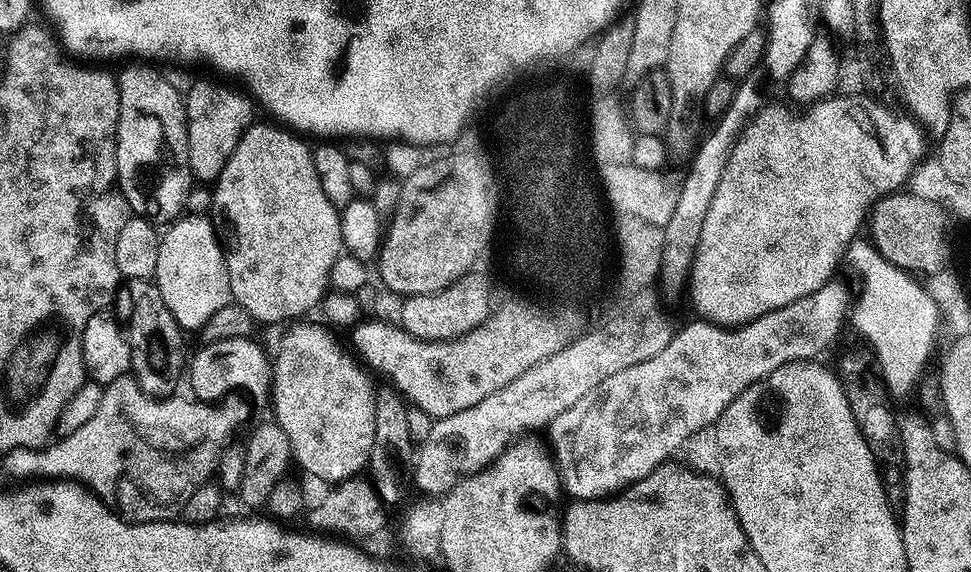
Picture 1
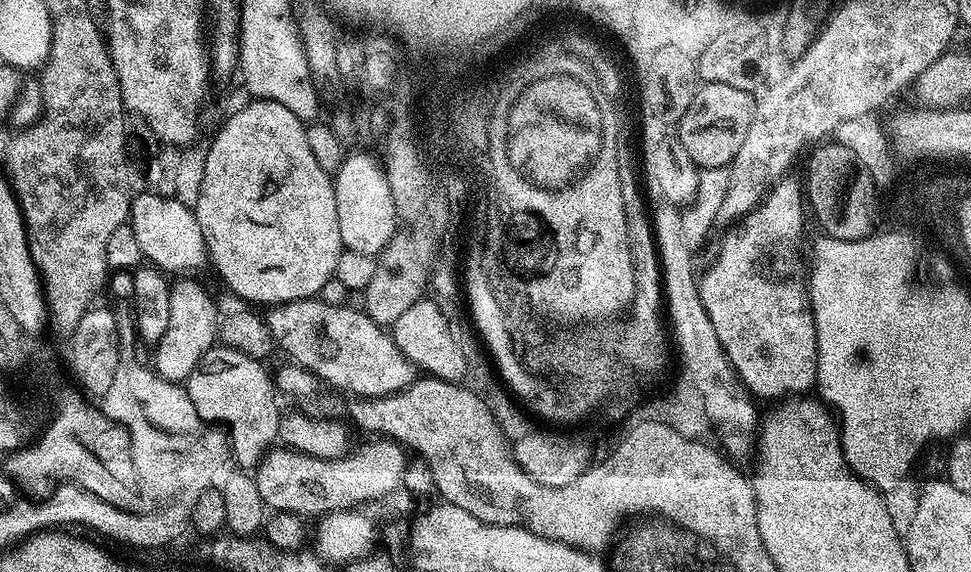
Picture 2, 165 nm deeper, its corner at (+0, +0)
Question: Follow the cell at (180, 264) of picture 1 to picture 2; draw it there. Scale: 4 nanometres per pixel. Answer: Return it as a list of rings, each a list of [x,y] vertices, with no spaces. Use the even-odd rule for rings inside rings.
[[[180,278],[180,280],[171,285],[170,294],[170,322],[166,322],[166,334],[162,334],[162,338],[154,346],[156,352],[156,364],[154,363],[154,371],[162,378],[174,380],[177,382],[187,381],[188,375],[196,369],[201,358],[210,351],[218,340],[218,311],[216,312],[216,304],[212,301],[212,296],[199,284],[196,280],[184,280],[188,278]]]

